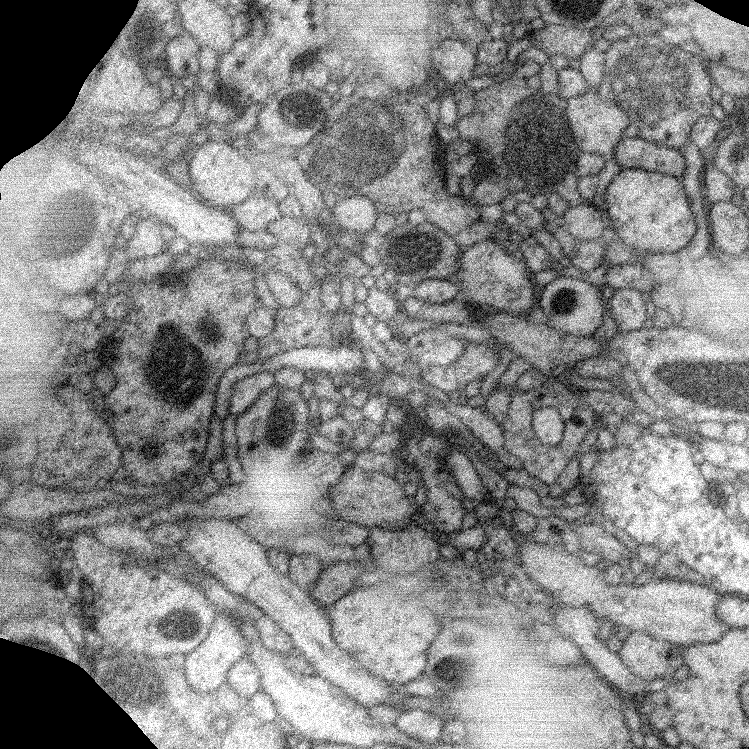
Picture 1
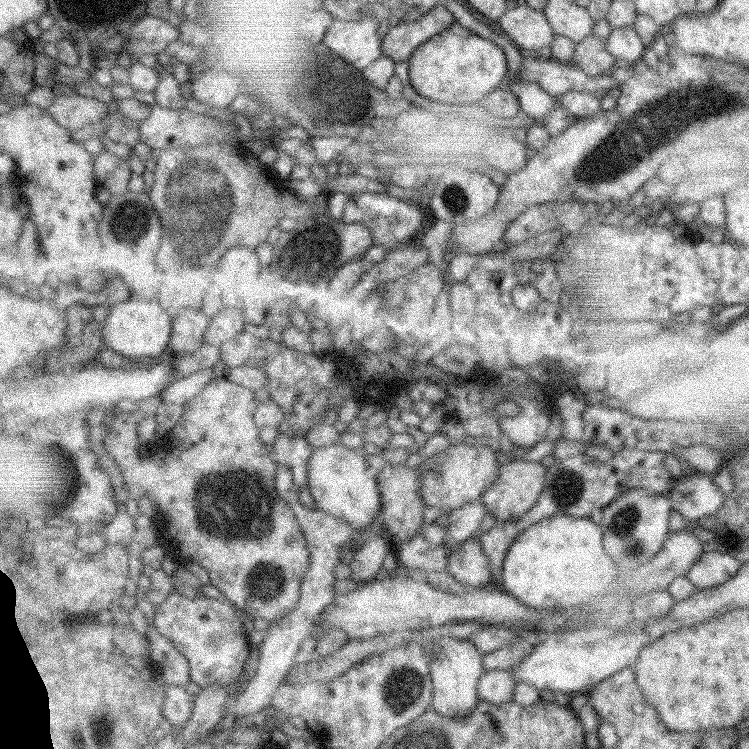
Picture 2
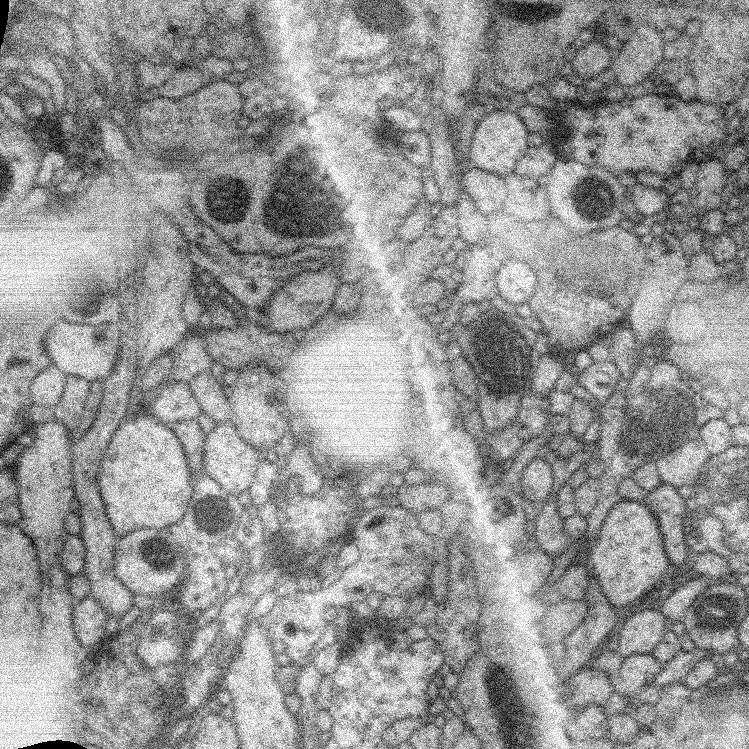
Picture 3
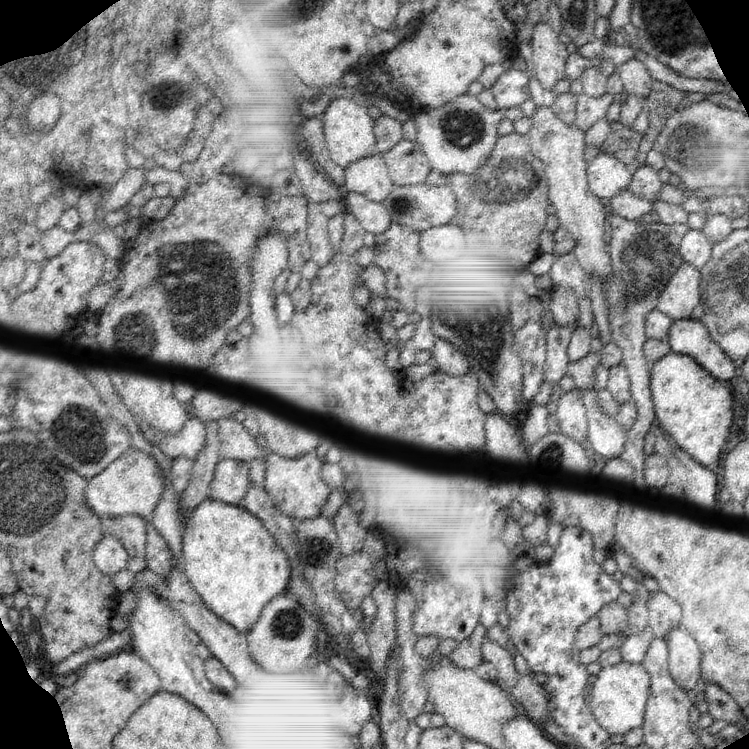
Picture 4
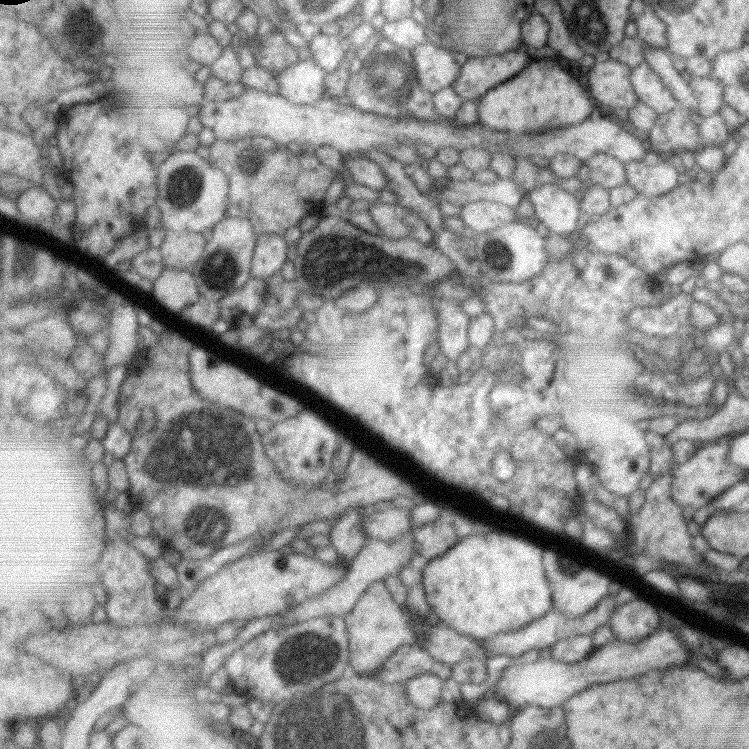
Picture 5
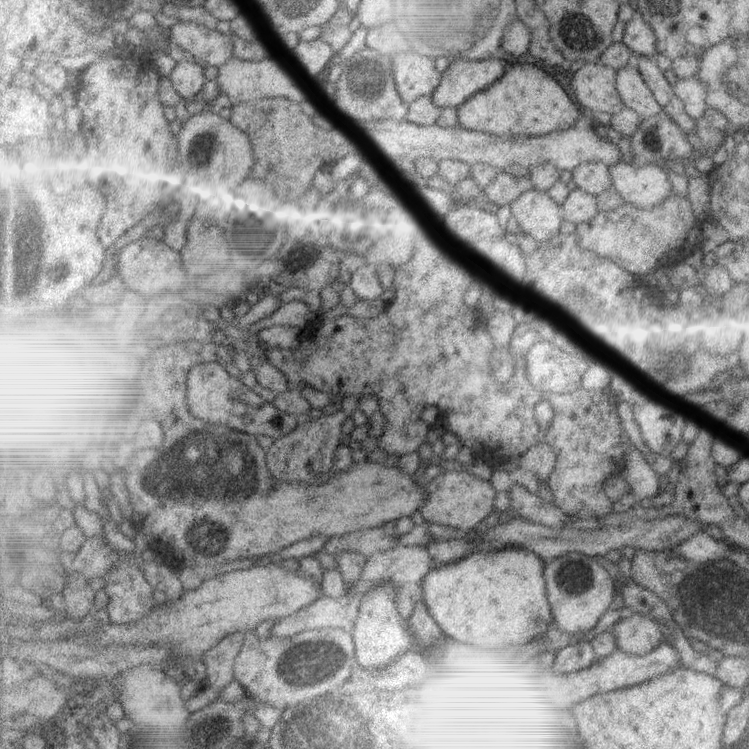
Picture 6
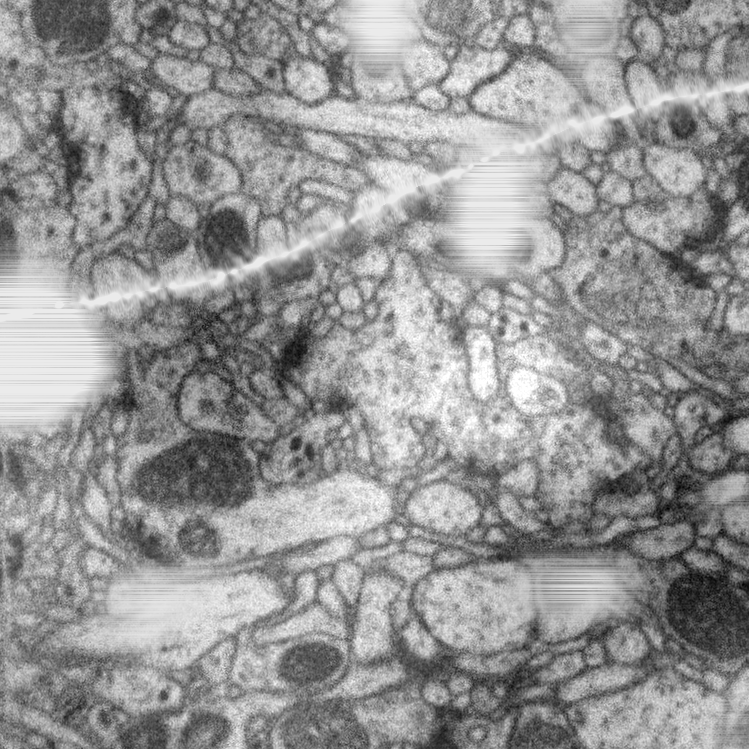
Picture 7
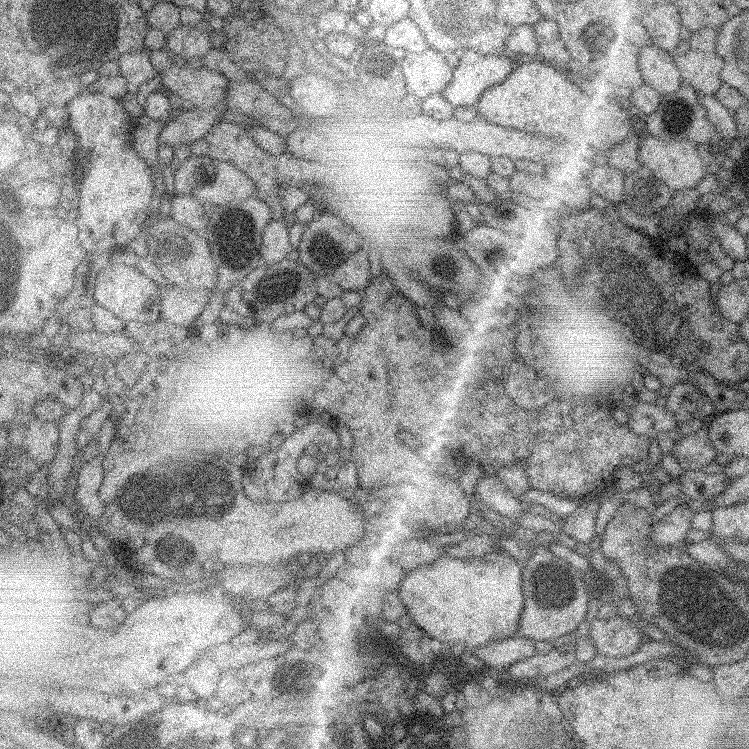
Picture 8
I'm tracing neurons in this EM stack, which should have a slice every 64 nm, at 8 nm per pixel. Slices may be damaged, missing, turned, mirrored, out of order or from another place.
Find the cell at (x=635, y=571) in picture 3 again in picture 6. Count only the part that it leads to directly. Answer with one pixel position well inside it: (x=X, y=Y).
(x=526, y=102)

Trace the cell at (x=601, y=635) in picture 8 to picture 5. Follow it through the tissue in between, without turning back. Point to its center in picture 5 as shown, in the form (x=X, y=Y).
(x=636, y=621)

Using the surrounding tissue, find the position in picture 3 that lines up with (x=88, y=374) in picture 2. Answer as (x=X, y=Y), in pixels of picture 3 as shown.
(x=472, y=82)

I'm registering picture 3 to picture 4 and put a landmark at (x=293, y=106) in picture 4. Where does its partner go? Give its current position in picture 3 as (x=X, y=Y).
(x=465, y=89)

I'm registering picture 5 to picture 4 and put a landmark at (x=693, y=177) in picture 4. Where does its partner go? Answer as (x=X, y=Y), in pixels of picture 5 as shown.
(x=345, y=2)

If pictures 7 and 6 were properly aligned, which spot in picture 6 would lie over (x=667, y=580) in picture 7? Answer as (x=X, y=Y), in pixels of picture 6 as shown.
(x=677, y=569)

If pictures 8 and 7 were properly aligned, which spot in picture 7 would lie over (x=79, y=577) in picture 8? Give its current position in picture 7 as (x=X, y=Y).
(x=94, y=563)

